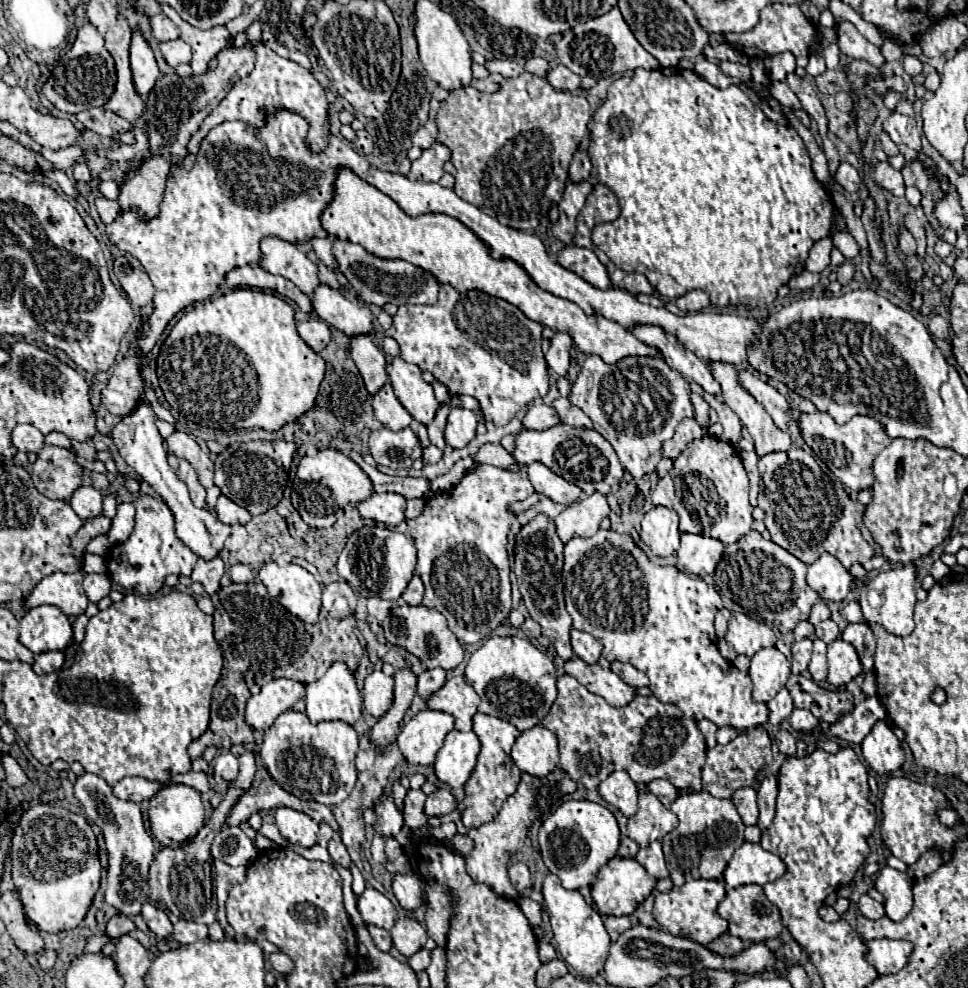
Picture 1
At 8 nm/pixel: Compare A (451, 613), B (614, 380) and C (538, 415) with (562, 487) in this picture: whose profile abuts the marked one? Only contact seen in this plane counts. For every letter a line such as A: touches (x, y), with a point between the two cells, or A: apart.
A: touches (529, 479)
B: apart
C: apart

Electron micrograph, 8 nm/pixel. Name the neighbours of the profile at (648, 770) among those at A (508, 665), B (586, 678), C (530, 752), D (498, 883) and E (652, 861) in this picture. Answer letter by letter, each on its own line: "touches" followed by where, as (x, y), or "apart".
A: touches (552, 703)
B: touches (596, 693)
C: touches (557, 741)
D: touches (569, 774)
E: apart

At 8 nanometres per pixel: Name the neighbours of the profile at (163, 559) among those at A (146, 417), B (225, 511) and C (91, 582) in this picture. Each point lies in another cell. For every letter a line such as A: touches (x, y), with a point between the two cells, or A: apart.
A: touches (175, 530)
B: apart
C: touches (109, 578)

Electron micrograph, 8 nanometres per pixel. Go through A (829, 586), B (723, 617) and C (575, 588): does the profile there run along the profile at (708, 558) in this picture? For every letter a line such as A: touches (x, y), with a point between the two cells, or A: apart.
A: apart
B: apart
C: touches (687, 572)

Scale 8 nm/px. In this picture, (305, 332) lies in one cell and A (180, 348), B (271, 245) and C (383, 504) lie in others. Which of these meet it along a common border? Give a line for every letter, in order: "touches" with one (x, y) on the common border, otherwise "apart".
A: touches (305, 341)
B: apart
C: apart

